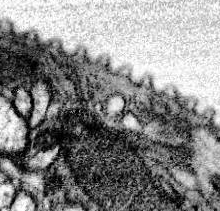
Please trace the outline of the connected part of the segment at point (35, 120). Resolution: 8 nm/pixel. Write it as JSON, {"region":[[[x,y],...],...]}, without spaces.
{"region":[[[36,80],[32,82],[32,88],[30,88],[30,94],[32,94],[32,100],[34,100],[34,106],[32,106],[32,112],[28,116],[28,126],[30,128],[36,128],[42,124],[44,120],[44,114],[46,114],[46,108],[50,104],[50,88],[46,82],[42,80]]]}

